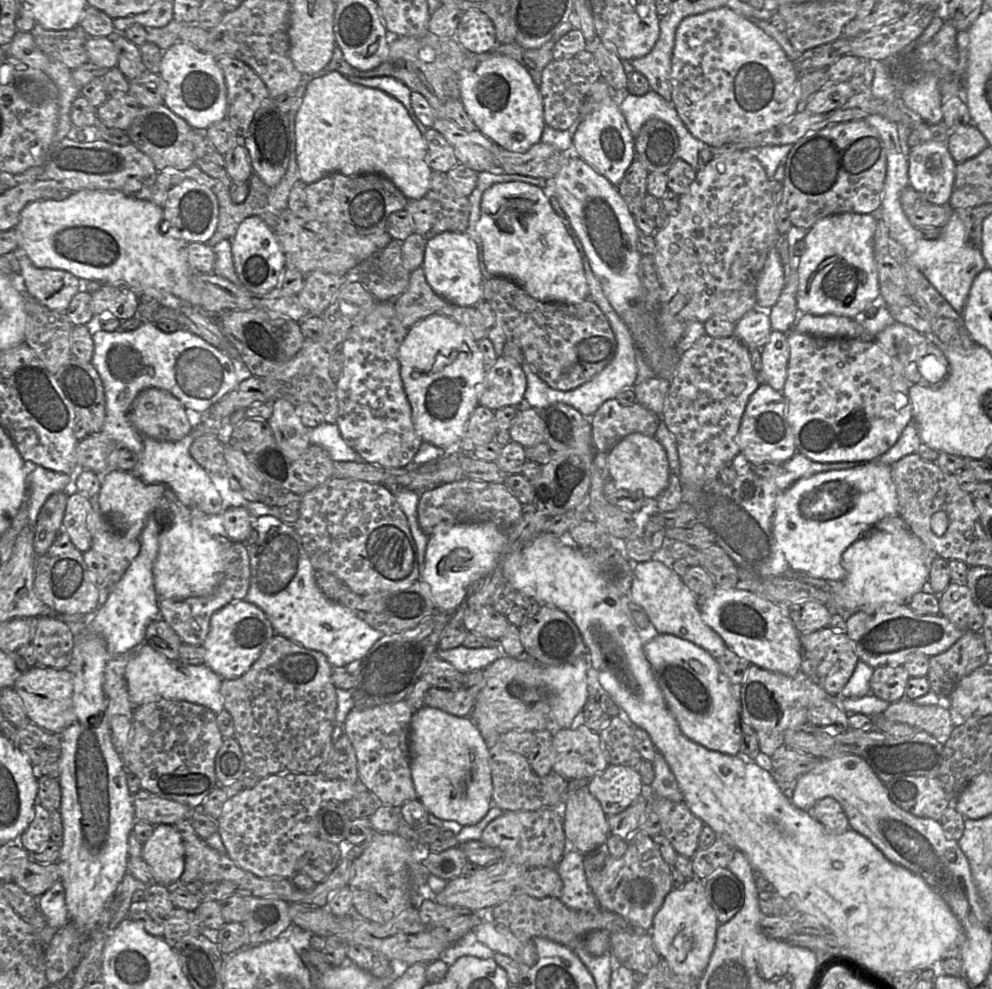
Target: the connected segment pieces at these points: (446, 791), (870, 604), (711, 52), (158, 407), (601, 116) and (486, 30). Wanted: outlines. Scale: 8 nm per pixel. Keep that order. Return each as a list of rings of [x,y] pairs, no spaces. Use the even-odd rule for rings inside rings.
[[[428,706],[415,711],[410,723],[409,761],[418,800],[428,813],[440,820],[472,826],[480,822],[493,806],[489,748],[470,717],[457,717]]]
[[[873,529],[842,553],[846,576],[842,580],[828,580],[828,592],[833,595],[837,608],[848,611],[879,608],[890,603],[908,605],[917,592],[930,591],[928,579],[936,555],[911,531],[887,533]]]
[[[726,8],[685,17],[675,32],[671,101],[690,133],[704,146],[721,147],[767,131],[802,109],[799,76],[779,43],[748,18]]]
[[[155,387],[137,395],[129,420],[140,433],[158,441],[180,441],[192,431],[182,403],[170,392]]]
[[[607,97],[597,110],[578,123],[572,134],[572,150],[616,187],[635,159],[634,138],[619,109],[619,99]]]
[[[476,9],[462,13],[455,39],[470,53],[489,53],[497,45],[495,28],[490,18]]]

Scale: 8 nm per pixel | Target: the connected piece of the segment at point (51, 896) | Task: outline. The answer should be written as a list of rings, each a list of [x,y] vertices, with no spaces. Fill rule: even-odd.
[[[60,881],[38,898],[38,910],[45,918],[47,925],[55,931],[69,922],[65,903],[65,889]]]

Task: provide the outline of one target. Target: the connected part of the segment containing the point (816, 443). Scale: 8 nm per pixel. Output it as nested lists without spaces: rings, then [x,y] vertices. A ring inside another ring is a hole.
[[[790,331],[787,335],[789,345],[788,375],[782,391],[786,404],[786,418],[793,432],[797,452],[805,455],[812,461],[820,463],[854,462],[865,463],[877,460],[886,453],[899,439],[904,428],[913,421],[912,400],[909,395],[910,385],[899,371],[899,364],[895,362],[884,349],[874,340],[865,339],[836,339],[819,338],[808,334]]]

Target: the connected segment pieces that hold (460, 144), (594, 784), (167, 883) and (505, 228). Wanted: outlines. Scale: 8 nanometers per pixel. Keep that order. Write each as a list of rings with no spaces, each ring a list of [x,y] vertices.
[[[436,118],[432,128],[438,131],[451,145],[460,164],[479,172],[502,174],[499,167],[495,167],[493,143],[477,129],[465,131],[449,119]]]
[[[609,765],[606,770],[595,775],[589,780],[589,792],[599,801],[607,816],[617,815],[645,793],[646,787],[641,780],[640,773],[627,765]]]
[[[159,824],[143,844],[142,858],[156,882],[167,888],[178,885],[185,865],[184,841],[171,824]]]
[[[508,182],[486,189],[480,202],[476,231],[491,277],[513,280],[541,302],[578,304],[589,299],[579,251],[540,188],[523,182]]]

